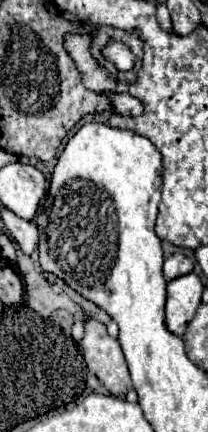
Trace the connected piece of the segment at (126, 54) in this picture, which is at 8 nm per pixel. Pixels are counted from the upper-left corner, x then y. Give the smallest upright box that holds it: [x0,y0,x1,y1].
[102,40,136,72]

